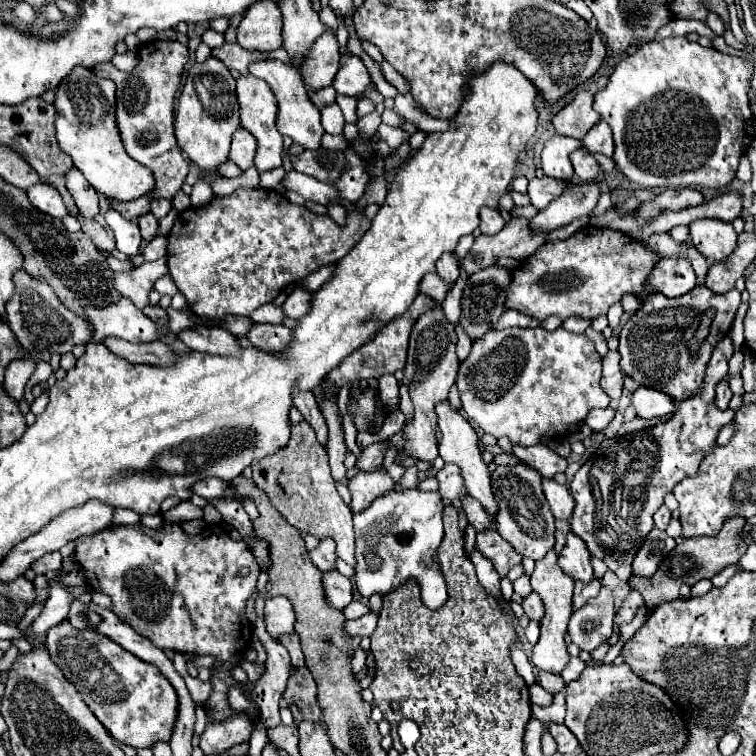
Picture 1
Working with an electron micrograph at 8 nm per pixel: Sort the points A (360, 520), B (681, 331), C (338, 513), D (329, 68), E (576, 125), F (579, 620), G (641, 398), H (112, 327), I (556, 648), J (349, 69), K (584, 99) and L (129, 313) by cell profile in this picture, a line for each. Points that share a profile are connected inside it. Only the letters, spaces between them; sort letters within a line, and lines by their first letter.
A
B
C
D
E K
F
G
H L
I
J

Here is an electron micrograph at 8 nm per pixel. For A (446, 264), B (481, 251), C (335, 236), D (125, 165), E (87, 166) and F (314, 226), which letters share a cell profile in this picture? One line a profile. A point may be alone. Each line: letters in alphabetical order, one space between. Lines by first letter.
A
B
C F
D E

